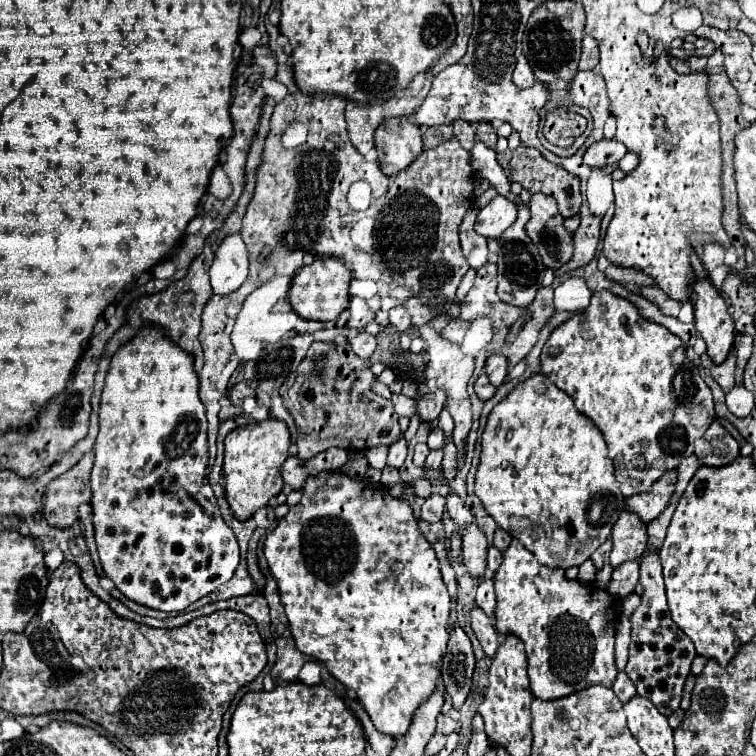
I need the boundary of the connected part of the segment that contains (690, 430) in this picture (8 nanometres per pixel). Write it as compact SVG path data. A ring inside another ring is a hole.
M602 289L602 291L594 291L592 293L592 299L590 299L590 305L588 309L584 309L584 313L576 313L574 317L570 317L566 323L562 323L558 329L554 329L554 333L550 335L550 339L546 341L544 349L542 349L542 373L558 387L562 389L564 393L568 393L576 405L576 409L580 413L584 413L590 421L594 421L594 425L602 431L606 443L608 443L608 449L610 449L610 459L614 461L614 477L616 481L620 483L620 489L624 493L624 497L630 497L630 495L636 495L636 493L644 493L650 489L650 485L660 479L668 469L674 469L678 467L678 463L692 455L694 453L694 441L698 441L706 429L710 427L712 419L716 417L714 413L714 401L712 401L712 391L708 389L708 385L704 383L704 379L700 377L698 369L694 367L694 363L686 357L686 345L684 341L680 341L680 337L668 333L668 329L656 325L656 323L650 323L650 321L644 321L640 317L640 313L636 311L636 307L630 303L630 301L624 301L616 295L612 295L608 289ZM670 439L682 439L684 441L684 447L680 451L672 449L670 447Z

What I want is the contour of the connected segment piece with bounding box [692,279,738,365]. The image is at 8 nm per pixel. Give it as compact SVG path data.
M708 279L694 283L694 309L696 309L696 329L706 343L708 357L720 365L726 361L734 347L738 335L734 319L726 313L726 301Z

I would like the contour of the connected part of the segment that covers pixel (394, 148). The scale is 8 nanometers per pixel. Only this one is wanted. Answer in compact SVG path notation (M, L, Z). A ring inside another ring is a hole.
M392 117L374 133L380 169L386 175L396 175L406 169L422 151L420 127L408 117Z

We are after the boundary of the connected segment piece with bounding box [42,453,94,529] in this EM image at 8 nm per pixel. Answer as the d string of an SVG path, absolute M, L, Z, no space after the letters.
M92 453L82 455L82 459L70 471L48 483L42 497L42 515L52 527L70 529L78 519L78 507L90 501L92 459Z

